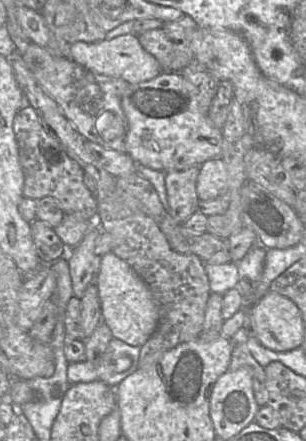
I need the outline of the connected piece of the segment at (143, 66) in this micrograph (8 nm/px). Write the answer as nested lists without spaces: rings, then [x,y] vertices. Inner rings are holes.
[[[125,34],[125,35],[121,35],[112,39],[104,39],[98,42],[93,42],[93,43],[88,43],[88,42],[83,42],[83,41],[78,41],[75,43],[72,43],[70,45],[70,55],[69,58],[71,60],[73,60],[74,62],[78,63],[79,65],[83,66],[84,68],[86,68],[89,71],[92,71],[94,73],[98,73],[98,74],[102,74],[102,75],[107,75],[107,76],[111,76],[111,77],[117,77],[120,79],[125,80],[126,82],[128,82],[129,84],[136,84],[136,83],[140,83],[143,81],[148,81],[151,80],[153,78],[155,78],[156,76],[160,75],[163,72],[179,72],[179,71],[163,71],[161,69],[161,66],[159,64],[159,62],[157,61],[157,59],[151,55],[150,53],[148,53],[140,44],[139,41],[137,41],[137,37],[138,35],[134,35],[134,34]]]

